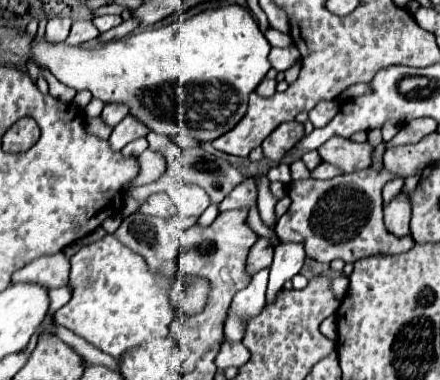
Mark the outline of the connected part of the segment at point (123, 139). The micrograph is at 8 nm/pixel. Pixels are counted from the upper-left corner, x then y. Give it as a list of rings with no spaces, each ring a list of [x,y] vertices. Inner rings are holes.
[[[126,115],[126,117],[114,127],[114,131],[112,131],[112,135],[110,135],[110,145],[112,145],[114,151],[120,151],[120,149],[124,149],[124,145],[128,145],[130,141],[134,141],[134,139],[138,139],[138,137],[146,137],[148,131],[150,131],[150,129],[148,129],[146,125],[142,125],[140,121],[136,121],[136,117]]]

